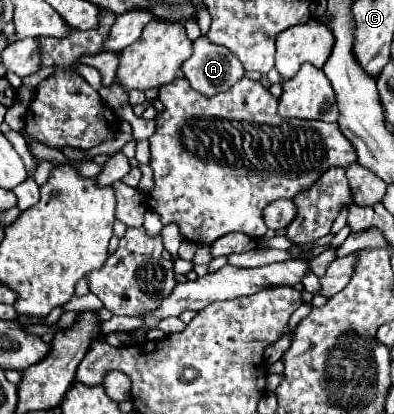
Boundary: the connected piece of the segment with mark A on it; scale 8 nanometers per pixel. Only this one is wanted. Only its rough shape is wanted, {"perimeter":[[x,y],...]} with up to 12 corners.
{"perimeter":[[206,36],[182,72],[206,96],[226,92],[244,68]]}

